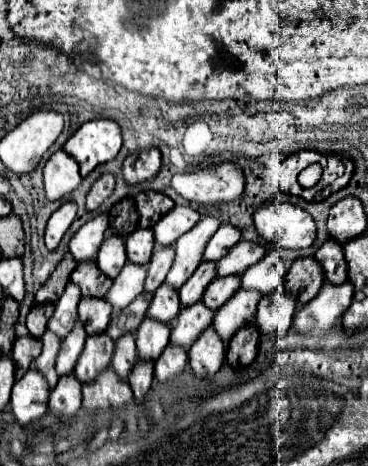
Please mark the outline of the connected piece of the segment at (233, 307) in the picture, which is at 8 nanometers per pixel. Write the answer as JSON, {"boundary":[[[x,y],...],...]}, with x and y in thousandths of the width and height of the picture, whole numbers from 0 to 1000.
{"boundary":[[[660,616],[617,646],[617,655],[606,655],[584,680],[579,680],[579,702],[595,715],[595,723],[617,736],[628,727],[628,719],[639,719],[639,710],[649,710],[649,702],[688,693],[693,689],[693,667],[698,667],[698,650],[715,633],[704,633],[704,624],[666,624]]]}

